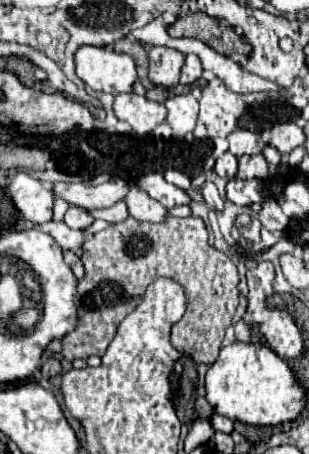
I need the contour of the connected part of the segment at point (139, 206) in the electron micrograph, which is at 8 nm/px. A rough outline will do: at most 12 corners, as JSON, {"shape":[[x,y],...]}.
{"shape":[[130,187],[128,211],[138,221],[164,221],[166,207]]}

